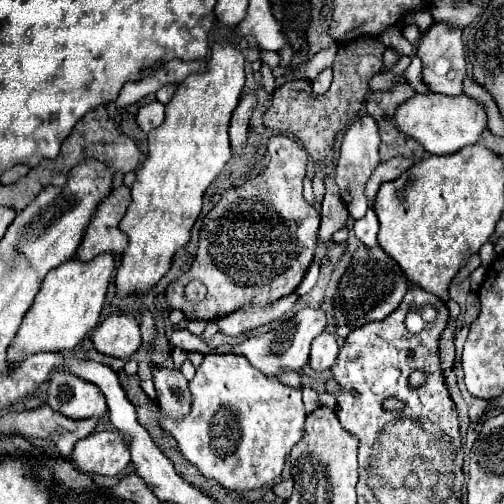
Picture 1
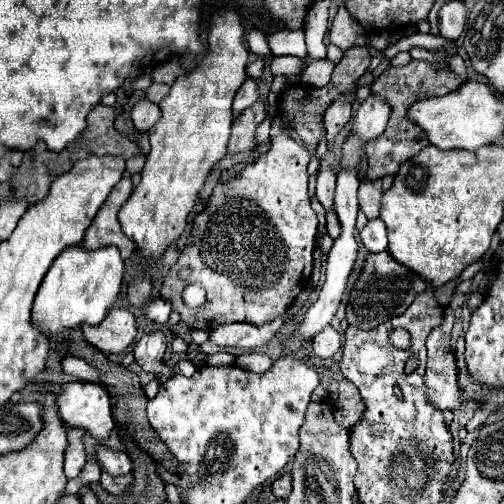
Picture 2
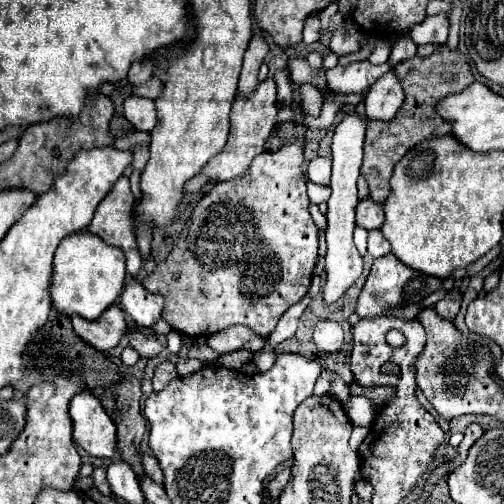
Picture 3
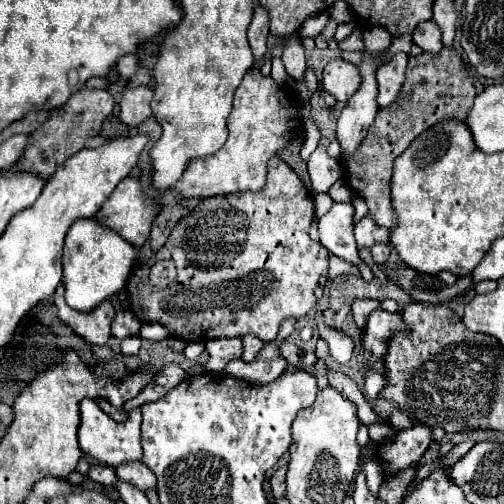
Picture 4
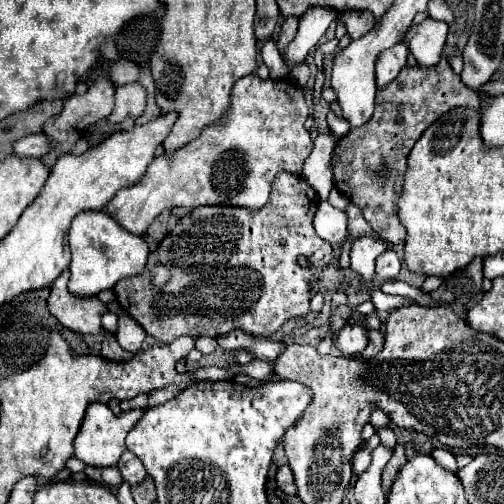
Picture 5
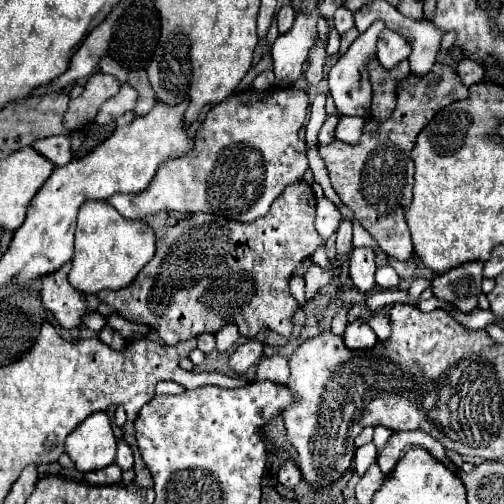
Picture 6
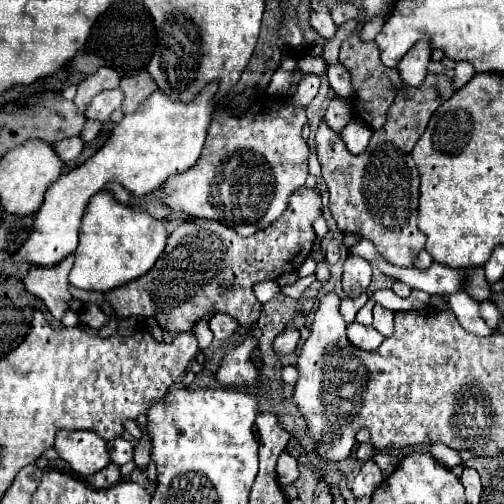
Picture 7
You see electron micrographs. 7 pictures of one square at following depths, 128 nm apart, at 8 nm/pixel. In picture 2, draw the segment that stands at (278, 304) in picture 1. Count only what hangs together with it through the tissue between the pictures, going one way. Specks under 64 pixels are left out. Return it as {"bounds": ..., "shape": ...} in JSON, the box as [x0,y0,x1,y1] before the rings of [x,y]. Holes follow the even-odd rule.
{"bounds":[210,308,290,348],"shape":[[[290,308],[274,318],[268,324],[256,326],[248,322],[234,322],[234,324],[222,324],[214,330],[210,330],[210,340],[216,342],[218,346],[238,346],[238,348],[258,348],[262,344],[268,344],[270,338],[278,332],[278,328],[286,322]]]}

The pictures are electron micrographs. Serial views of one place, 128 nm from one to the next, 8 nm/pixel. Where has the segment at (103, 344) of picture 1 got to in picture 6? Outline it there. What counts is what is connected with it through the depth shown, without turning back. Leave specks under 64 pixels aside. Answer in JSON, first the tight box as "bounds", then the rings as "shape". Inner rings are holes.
{"bounds":[42,262,88,328],"shape":[[[66,262],[58,272],[42,278],[42,304],[56,316],[62,328],[76,328],[82,316],[88,314],[88,304],[82,292],[76,292],[68,284],[70,262]]]}

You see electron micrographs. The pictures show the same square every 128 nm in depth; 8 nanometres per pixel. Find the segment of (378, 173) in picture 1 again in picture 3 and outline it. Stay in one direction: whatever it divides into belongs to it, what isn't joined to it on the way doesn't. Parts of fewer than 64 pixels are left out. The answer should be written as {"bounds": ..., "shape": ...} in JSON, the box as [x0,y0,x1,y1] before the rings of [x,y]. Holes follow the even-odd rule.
{"bounds":[356,196,384,230],"shape":[[[370,196],[360,200],[356,206],[356,224],[366,230],[380,228],[384,224],[384,204],[374,202]]]}

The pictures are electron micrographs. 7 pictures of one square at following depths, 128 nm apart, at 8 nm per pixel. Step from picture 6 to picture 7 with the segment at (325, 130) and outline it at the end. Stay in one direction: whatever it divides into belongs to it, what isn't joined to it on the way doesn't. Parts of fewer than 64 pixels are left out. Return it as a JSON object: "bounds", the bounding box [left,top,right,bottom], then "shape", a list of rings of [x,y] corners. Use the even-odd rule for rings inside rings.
{"bounds":[324,98,352,132],"shape":[[[334,98],[332,104],[328,106],[326,114],[324,114],[324,122],[326,122],[328,128],[332,128],[334,132],[342,132],[342,128],[350,122],[350,118],[352,118],[350,106],[348,106],[344,100],[340,100],[340,98]]]}

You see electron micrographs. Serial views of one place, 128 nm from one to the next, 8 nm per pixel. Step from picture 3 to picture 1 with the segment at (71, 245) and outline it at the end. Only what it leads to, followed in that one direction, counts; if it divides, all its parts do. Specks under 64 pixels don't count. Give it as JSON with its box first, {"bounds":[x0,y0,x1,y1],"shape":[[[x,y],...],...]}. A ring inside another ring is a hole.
{"bounds":[8,254,114,368],"shape":[[[100,254],[96,256],[96,260],[90,262],[80,262],[76,258],[68,260],[48,272],[36,296],[36,304],[28,310],[28,316],[24,316],[24,324],[18,330],[18,336],[8,346],[8,364],[16,368],[16,364],[36,352],[72,350],[86,336],[86,332],[90,332],[98,324],[112,270],[114,256]]]}

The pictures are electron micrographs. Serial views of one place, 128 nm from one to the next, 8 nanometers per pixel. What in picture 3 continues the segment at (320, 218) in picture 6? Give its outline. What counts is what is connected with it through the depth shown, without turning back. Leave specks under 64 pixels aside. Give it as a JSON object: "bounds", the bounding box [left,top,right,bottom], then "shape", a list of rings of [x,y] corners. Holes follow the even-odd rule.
{"bounds":[324,114,366,306],"shape":[[[346,114],[342,122],[336,126],[334,132],[334,142],[332,142],[332,194],[328,200],[328,228],[326,228],[326,242],[328,242],[328,252],[324,256],[324,270],[326,270],[326,284],[324,284],[324,304],[332,306],[336,300],[344,296],[344,292],[356,282],[362,274],[362,256],[358,254],[354,240],[352,240],[352,230],[356,226],[354,216],[356,216],[356,204],[358,204],[358,190],[356,190],[356,180],[360,174],[362,166],[362,144],[364,144],[364,134],[366,134],[366,122],[352,114]]]}

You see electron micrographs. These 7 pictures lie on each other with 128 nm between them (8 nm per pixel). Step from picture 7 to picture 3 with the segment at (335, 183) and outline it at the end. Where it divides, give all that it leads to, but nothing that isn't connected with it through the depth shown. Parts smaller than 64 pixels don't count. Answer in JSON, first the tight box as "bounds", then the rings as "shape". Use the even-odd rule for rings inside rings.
{"bounds":[362,44,474,202],"shape":[[[446,44],[440,46],[440,50],[436,50],[432,56],[428,58],[420,58],[414,56],[410,60],[404,60],[400,64],[394,66],[394,74],[400,80],[406,100],[400,106],[400,110],[396,112],[396,116],[388,122],[368,122],[368,130],[366,130],[366,142],[364,142],[364,164],[362,164],[362,174],[368,180],[370,186],[370,196],[376,202],[384,202],[390,194],[390,176],[394,170],[394,164],[416,144],[420,144],[426,138],[436,136],[446,136],[450,134],[450,124],[442,118],[436,116],[434,108],[436,104],[448,96],[448,94],[456,94],[462,88],[466,88],[468,84],[474,82],[474,76],[470,72],[468,62],[464,60],[464,56],[458,50],[450,50]]]}

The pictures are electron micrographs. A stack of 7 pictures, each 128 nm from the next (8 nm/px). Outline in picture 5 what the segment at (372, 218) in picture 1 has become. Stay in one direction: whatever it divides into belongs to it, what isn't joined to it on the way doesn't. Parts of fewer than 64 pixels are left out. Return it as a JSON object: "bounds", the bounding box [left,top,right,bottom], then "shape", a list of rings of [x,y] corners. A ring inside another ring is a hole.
{"bounds":[376,250,400,280],"shape":[[[386,250],[376,258],[376,274],[384,280],[392,280],[396,278],[396,274],[400,272],[400,258],[396,256],[394,250]]]}

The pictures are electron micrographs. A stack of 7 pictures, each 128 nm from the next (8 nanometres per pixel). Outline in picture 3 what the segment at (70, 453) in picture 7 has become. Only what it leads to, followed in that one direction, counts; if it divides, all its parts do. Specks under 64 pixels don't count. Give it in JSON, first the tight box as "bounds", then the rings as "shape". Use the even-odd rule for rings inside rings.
{"bounds":[68,390,164,484],"shape":[[[82,390],[72,396],[68,414],[72,418],[74,442],[78,442],[88,454],[112,458],[118,452],[116,424],[90,390]],[[142,454],[142,464],[144,464],[144,470],[148,476],[152,476],[152,480],[156,480],[156,484],[164,484],[164,474],[160,470],[160,464],[156,458],[150,458],[148,454]]]}

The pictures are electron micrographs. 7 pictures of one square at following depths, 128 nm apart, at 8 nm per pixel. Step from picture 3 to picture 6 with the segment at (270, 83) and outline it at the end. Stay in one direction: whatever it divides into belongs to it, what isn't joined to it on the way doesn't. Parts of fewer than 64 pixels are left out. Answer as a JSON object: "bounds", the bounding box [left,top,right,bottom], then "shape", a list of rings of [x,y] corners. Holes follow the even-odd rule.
{"bounds":[108,86,308,222],"shape":[[[272,86],[264,92],[254,88],[230,94],[224,102],[216,104],[204,118],[202,126],[196,132],[196,142],[190,152],[180,158],[172,158],[160,164],[156,176],[148,184],[146,190],[138,194],[114,194],[108,202],[130,220],[142,220],[144,216],[156,214],[160,210],[176,210],[176,212],[210,212],[220,216],[230,216],[240,222],[252,222],[264,216],[270,204],[280,196],[280,192],[300,180],[308,170],[306,158],[306,142],[300,140],[298,132],[306,124],[308,118],[308,96],[304,90],[296,90],[294,86]]]}

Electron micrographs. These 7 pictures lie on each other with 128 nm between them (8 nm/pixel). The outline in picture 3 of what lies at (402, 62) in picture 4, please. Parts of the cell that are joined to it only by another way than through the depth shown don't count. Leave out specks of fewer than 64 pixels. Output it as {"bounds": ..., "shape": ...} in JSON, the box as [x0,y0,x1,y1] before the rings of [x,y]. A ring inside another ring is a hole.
{"bounds":[364,72,404,120],"shape":[[[388,72],[370,86],[370,92],[364,98],[366,118],[392,120],[402,102],[404,102],[404,92],[400,88],[400,82],[396,80],[396,76],[392,76],[392,72]]]}

